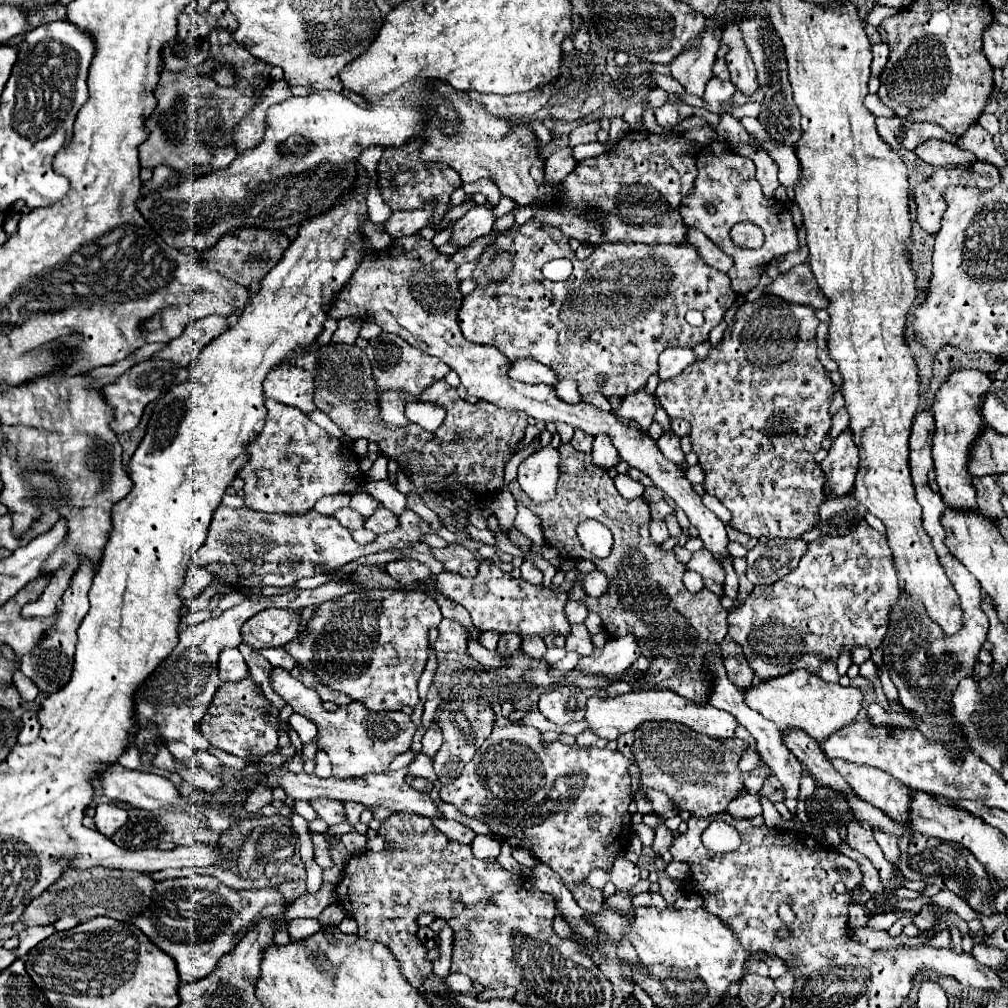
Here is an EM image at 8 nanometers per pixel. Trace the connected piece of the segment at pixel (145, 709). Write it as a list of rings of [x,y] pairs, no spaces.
[[[348,579],[344,581],[332,581],[318,589],[306,589],[306,591],[290,591],[286,595],[276,597],[250,597],[242,601],[240,605],[224,611],[220,617],[208,619],[204,623],[198,623],[184,633],[180,633],[180,641],[174,647],[174,651],[162,661],[162,665],[150,675],[150,679],[138,689],[134,695],[136,703],[136,719],[138,725],[144,725],[148,721],[156,721],[160,725],[160,735],[164,739],[182,739],[184,731],[198,725],[198,721],[206,715],[206,709],[214,697],[214,693],[220,687],[218,679],[218,657],[226,647],[238,647],[242,643],[240,627],[246,623],[252,615],[278,607],[278,609],[300,609],[300,607],[320,607],[322,603],[342,597],[350,591],[356,591],[358,585]]]

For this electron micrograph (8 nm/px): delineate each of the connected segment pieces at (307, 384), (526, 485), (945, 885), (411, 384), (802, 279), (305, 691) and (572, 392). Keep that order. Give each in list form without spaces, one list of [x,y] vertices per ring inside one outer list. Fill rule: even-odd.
[[[290,363],[280,365],[278,369],[274,369],[274,373],[270,373],[270,377],[266,377],[264,395],[284,405],[298,407],[304,413],[316,411],[316,405],[312,401],[314,383],[310,373]]]
[[[552,443],[534,451],[518,467],[518,483],[534,499],[534,503],[554,499],[558,479],[560,451]]]
[[[916,833],[910,841],[908,853],[902,853],[898,867],[906,879],[920,879],[928,885],[938,885],[940,889],[954,891],[958,897],[966,899],[976,913],[982,913],[982,915],[994,913],[994,909],[990,905],[986,905],[986,901],[984,901],[986,893],[990,891],[990,885],[984,879],[986,873],[982,871],[982,865],[976,861],[976,857],[970,855],[970,851],[964,849],[962,845],[954,845],[954,843],[948,843],[942,839],[924,837],[924,835]],[[978,879],[982,879],[982,881],[978,881]]]
[[[382,333],[376,339],[372,339],[366,347],[366,355],[372,363],[378,391],[404,389],[410,395],[420,395],[422,389],[426,389],[436,379],[446,377],[446,373],[450,371],[450,367],[446,363],[438,361],[438,357],[422,353],[422,349],[418,349],[418,345],[410,345],[400,335],[392,335],[392,333]]]
[[[808,263],[796,265],[790,271],[778,275],[774,279],[774,283],[770,283],[764,289],[764,293],[780,297],[786,303],[810,305],[814,309],[826,309],[830,305],[830,301],[822,293],[822,289],[818,289],[816,277],[814,277],[812,269],[808,267]]]
[[[272,669],[272,687],[296,713],[308,717],[318,727],[318,747],[328,753],[334,777],[348,779],[386,771],[394,757],[410,749],[416,729],[410,717],[402,711],[370,711],[358,701],[352,701],[350,705],[330,713],[322,707],[318,693],[294,679],[286,669]]]
[[[562,379],[562,383],[558,383],[554,389],[560,397],[564,397],[570,403],[580,403],[582,401],[580,393],[578,393],[578,385],[576,385],[574,379]]]

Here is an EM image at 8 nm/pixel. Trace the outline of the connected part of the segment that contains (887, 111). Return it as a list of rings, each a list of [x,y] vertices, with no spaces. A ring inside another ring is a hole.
[[[868,93],[866,99],[864,99],[864,105],[866,105],[866,109],[868,109],[872,115],[876,115],[876,117],[880,117],[880,115],[882,115],[882,117],[894,117],[894,111],[892,111],[890,107],[886,107],[876,93]]]

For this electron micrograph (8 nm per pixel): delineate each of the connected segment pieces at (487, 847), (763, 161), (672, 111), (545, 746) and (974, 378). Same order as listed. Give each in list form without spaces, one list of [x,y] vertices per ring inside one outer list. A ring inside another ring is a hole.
[[[476,835],[472,841],[472,853],[478,859],[488,859],[488,857],[498,857],[500,855],[502,843],[498,839],[492,839],[490,835]]]
[[[748,143],[736,145],[734,151],[740,153],[740,155],[748,155],[754,161],[754,165],[756,165],[756,177],[758,177],[764,193],[768,197],[774,197],[774,191],[780,187],[780,183],[778,183],[778,165],[768,155],[768,151],[762,149],[762,147],[756,149],[756,147],[748,145]]]
[[[666,101],[662,107],[654,109],[654,115],[656,115],[656,123],[664,129],[672,129],[678,125],[680,117],[678,117],[678,109],[676,105],[672,105],[670,101]]]
[[[494,727],[492,735],[482,743],[464,771],[452,783],[442,785],[440,799],[452,803],[466,817],[486,823],[492,833],[504,839],[510,847],[530,851],[538,861],[546,863],[562,877],[562,883],[584,911],[600,913],[604,911],[602,889],[594,889],[584,881],[594,869],[610,871],[614,859],[628,847],[632,835],[628,813],[628,805],[632,803],[632,783],[628,763],[630,761],[620,751],[564,745],[560,741],[544,743],[542,733],[536,727]]]
[[[958,369],[948,375],[948,379],[936,391],[936,403],[932,407],[936,419],[936,431],[932,437],[932,459],[936,471],[936,483],[946,505],[956,509],[978,509],[974,501],[972,475],[968,473],[968,449],[976,435],[984,429],[982,417],[978,417],[978,401],[982,393],[990,387],[988,373],[980,369]]]

